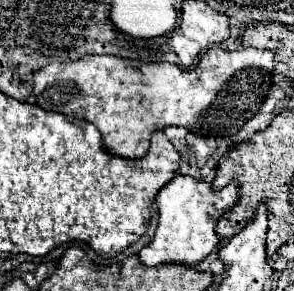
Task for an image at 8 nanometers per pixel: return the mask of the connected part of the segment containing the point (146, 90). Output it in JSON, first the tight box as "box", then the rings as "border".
{"box":[32,47,274,159],"border":[[[214,47],[202,55],[194,71],[184,71],[172,63],[136,65],[136,61],[112,55],[86,55],[72,63],[50,63],[36,71],[32,95],[34,103],[44,111],[62,113],[96,125],[104,141],[104,151],[124,159],[140,159],[148,153],[152,131],[162,131],[170,125],[186,127],[200,137],[232,137],[246,119],[256,115],[260,103],[266,99],[272,67],[274,53],[266,49],[240,49],[230,53]]]}

